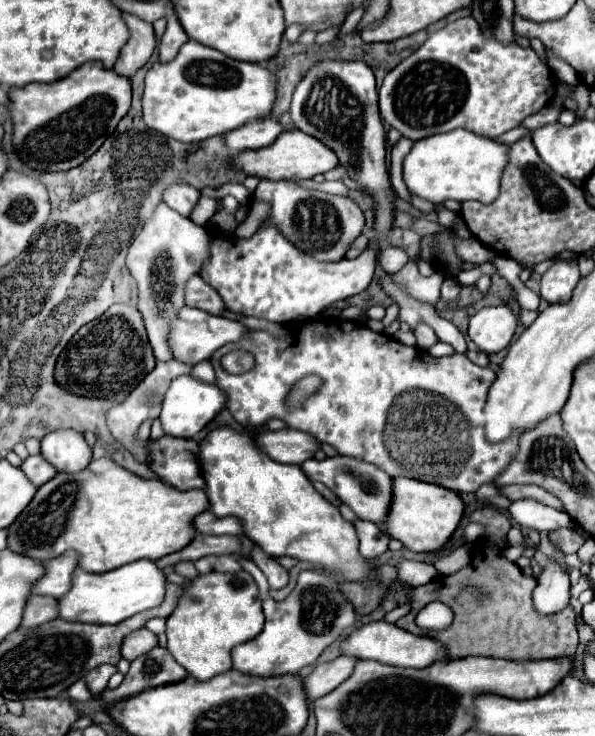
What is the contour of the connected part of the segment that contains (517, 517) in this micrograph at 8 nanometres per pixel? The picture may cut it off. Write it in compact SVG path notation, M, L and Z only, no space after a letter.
M531 498L515 500L509 506L509 512L513 520L523 528L545 530L545 532L559 530L559 528L573 528L573 520L565 512L555 512L555 508L545 506Z

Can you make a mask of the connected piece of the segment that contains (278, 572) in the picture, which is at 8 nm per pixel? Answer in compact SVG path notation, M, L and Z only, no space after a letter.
M259 546L253 548L253 562L261 568L261 572L269 580L269 590L281 590L289 584L289 572L281 568L277 562L273 562L265 552L261 552Z

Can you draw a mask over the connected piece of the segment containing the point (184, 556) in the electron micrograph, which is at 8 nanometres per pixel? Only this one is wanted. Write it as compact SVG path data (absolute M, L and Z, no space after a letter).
M195 534L195 538L179 552L173 552L169 556L159 558L157 566L165 568L171 564L177 564L181 560L199 560L209 554L235 554L239 552L241 544L235 536L205 536L205 534Z

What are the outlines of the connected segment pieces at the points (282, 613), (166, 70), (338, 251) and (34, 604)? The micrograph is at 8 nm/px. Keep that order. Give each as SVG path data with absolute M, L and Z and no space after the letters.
M303 570L297 586L283 602L265 602L265 628L263 632L231 650L233 670L249 676L285 676L299 674L303 666L313 664L319 654L333 644L339 636L355 626L357 614L351 604L341 596L337 580L317 570Z
M197 40L183 44L175 60L167 64L155 62L145 76L143 94L143 120L149 128L175 138L179 142L201 142L211 136L219 136L241 128L253 120L265 120L271 116L277 102L277 76L259 64L247 64L239 60L229 60L223 52L209 48Z
M259 180L253 200L263 200L271 204L269 216L261 222L259 228L277 228L297 250L309 254L321 262L337 262L345 256L353 238L363 230L365 218L359 206L345 196L333 196L317 190L307 190L291 180Z
M29 596L25 610L23 610L23 620L21 628L37 628L49 620L57 618L57 600L51 596Z

